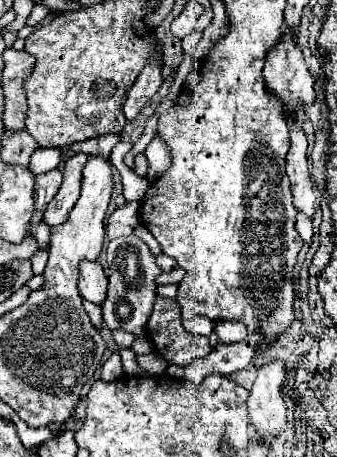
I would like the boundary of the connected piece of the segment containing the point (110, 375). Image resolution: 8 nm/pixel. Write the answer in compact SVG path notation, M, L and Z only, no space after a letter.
M118 351L102 365L102 375L100 375L100 379L102 381L116 381L116 379L120 379L124 375L124 371L122 371L122 363L120 363L120 355L118 355Z

